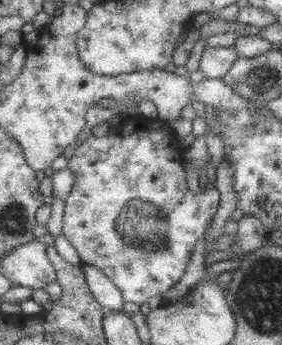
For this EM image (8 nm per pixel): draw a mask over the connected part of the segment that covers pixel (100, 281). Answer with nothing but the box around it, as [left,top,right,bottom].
[81,263,125,311]

